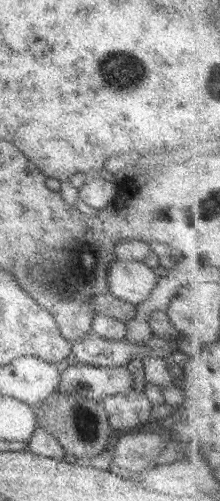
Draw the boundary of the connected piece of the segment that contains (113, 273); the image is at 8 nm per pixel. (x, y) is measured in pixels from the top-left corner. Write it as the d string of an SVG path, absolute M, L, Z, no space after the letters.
M116 260L107 270L107 291L119 301L136 306L149 297L153 290L151 280L153 270L141 261Z

